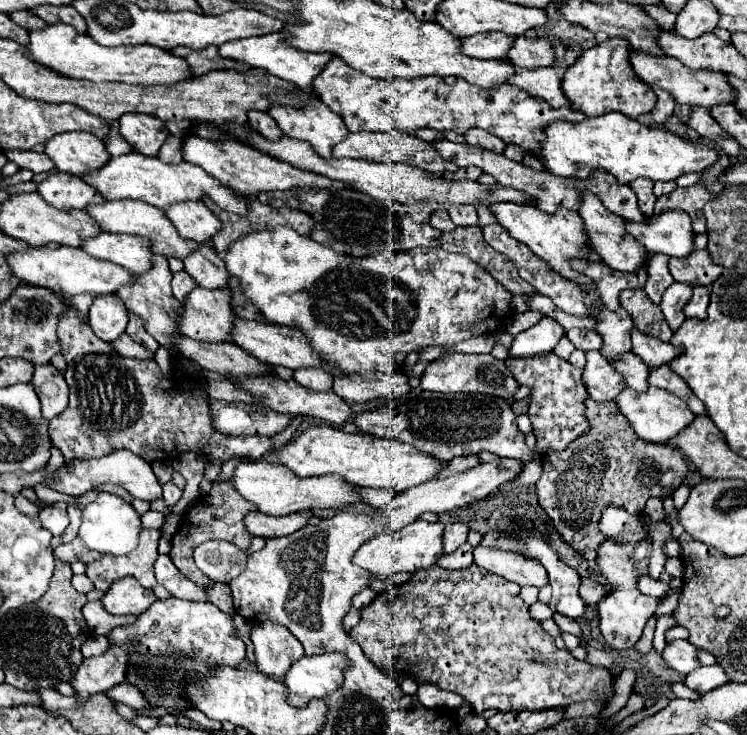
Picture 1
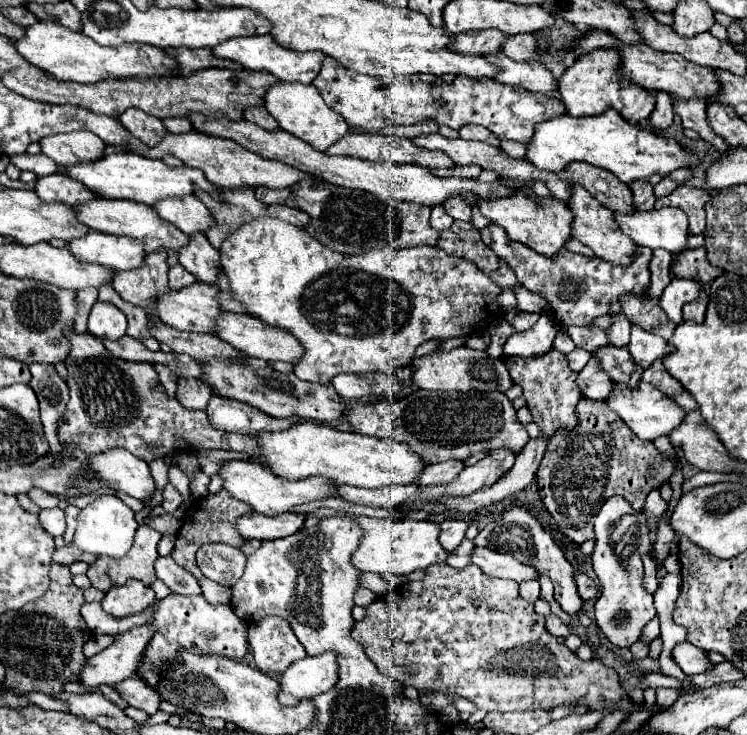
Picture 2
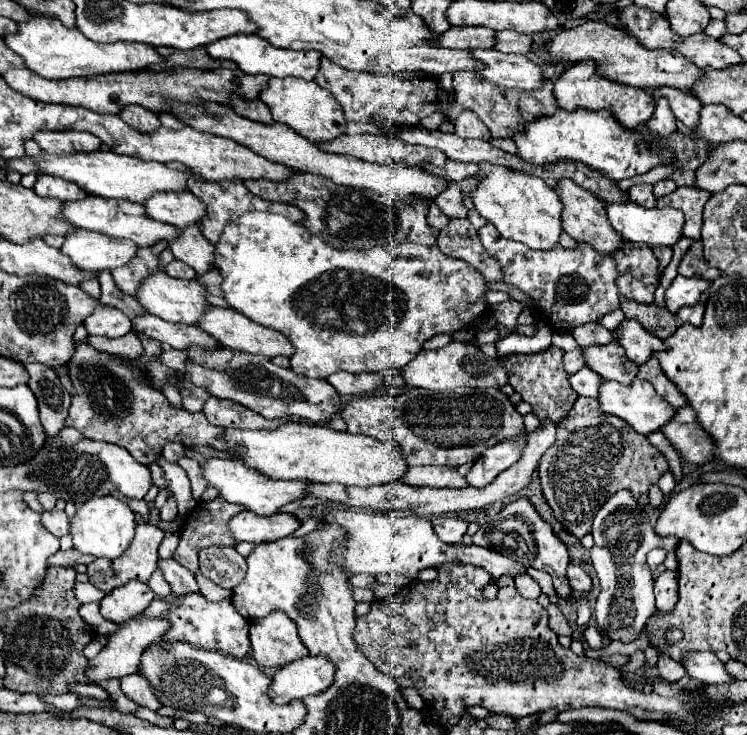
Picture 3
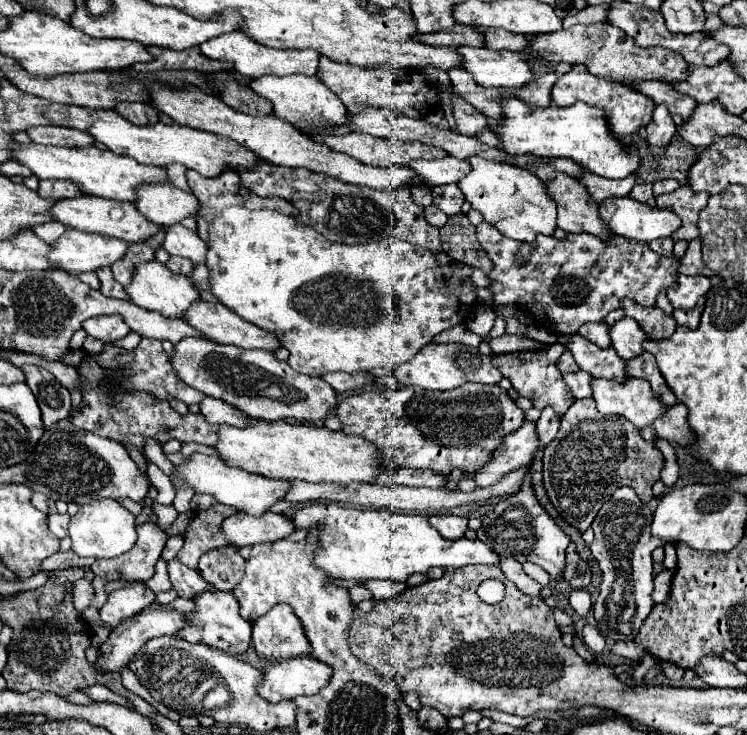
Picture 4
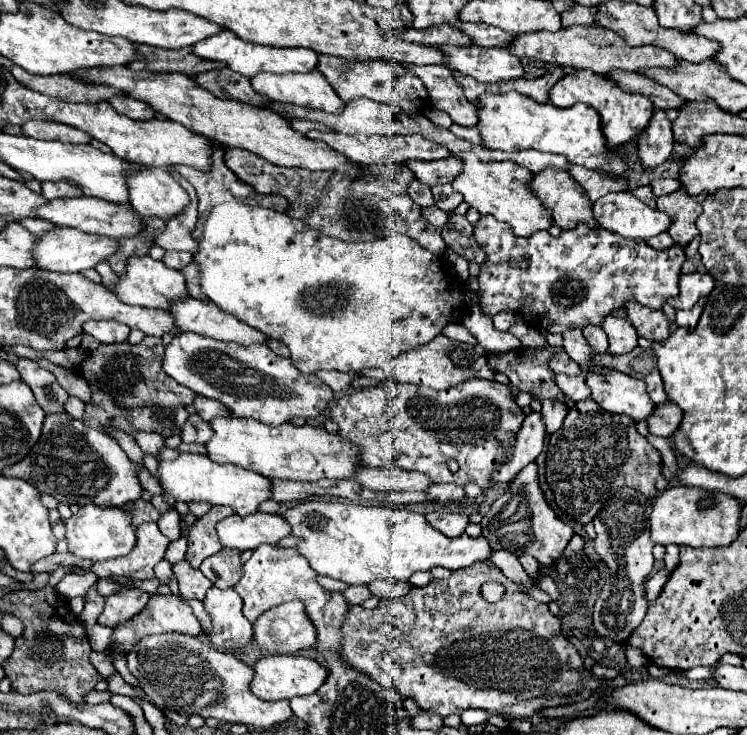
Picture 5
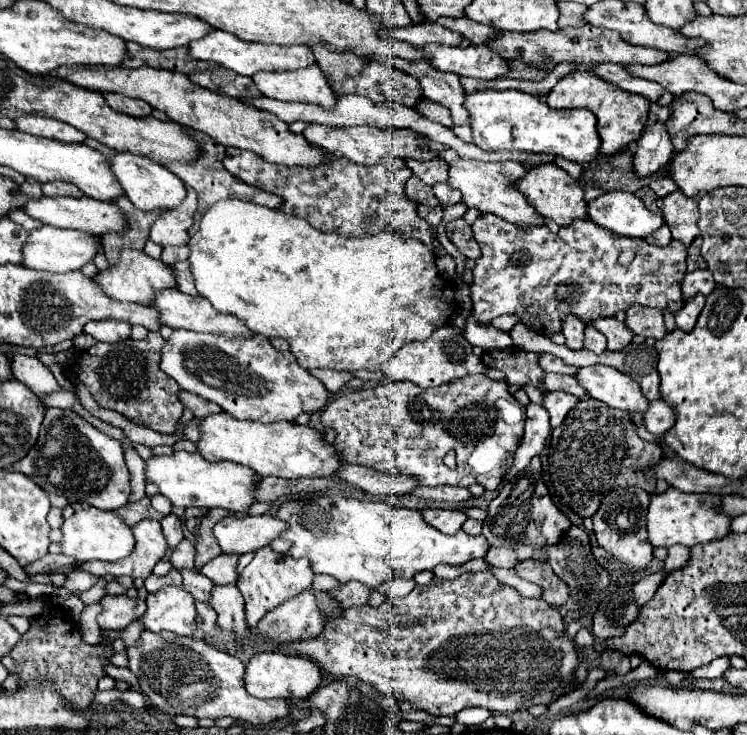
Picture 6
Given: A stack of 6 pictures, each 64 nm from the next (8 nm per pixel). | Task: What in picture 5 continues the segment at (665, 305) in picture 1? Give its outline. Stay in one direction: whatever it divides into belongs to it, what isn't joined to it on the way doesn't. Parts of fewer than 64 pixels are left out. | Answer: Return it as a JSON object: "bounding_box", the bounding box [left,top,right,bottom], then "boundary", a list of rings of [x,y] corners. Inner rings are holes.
{"bounding_box":[667,272,714,310],"boundary":[[[692,272],[692,274],[684,274],[680,276],[680,296],[678,298],[669,298],[667,303],[676,310],[688,310],[692,308],[700,296],[708,296],[714,288],[714,278],[712,274],[700,274],[700,272]]]}

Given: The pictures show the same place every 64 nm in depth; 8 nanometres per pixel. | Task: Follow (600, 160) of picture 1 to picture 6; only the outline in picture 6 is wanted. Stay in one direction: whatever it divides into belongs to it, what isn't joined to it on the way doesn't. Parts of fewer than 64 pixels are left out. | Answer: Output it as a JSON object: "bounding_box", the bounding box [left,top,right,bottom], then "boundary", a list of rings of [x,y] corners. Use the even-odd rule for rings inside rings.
{"bounding_box":[464,88,600,164],"boundary":[[[492,88],[466,92],[464,108],[470,114],[474,144],[482,150],[520,150],[520,152],[536,152],[536,154],[554,154],[574,160],[578,164],[592,162],[598,156],[600,138],[596,132],[596,116],[586,108],[552,110],[544,102],[538,102],[538,98],[532,94],[520,90],[492,90]]]}

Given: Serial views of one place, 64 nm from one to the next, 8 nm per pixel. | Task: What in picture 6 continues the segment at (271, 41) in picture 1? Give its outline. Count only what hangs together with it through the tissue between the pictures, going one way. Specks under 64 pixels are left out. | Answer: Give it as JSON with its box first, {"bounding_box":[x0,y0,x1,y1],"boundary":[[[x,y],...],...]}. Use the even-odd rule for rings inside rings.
{"bounding_box":[188,30,314,76],"boundary":[[[212,30],[204,38],[192,40],[188,44],[190,56],[196,60],[206,60],[206,62],[216,62],[222,68],[234,70],[240,76],[254,76],[260,70],[298,70],[304,66],[314,64],[314,56],[308,46],[266,46],[266,44],[254,44],[254,42],[244,42],[224,30]]]}

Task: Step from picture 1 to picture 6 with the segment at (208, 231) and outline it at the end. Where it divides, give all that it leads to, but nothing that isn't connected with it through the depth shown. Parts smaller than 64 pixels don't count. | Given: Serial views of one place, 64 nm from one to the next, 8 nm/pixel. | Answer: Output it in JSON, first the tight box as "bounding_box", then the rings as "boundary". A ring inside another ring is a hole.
{"bounding_box":[110,152,186,210],"boundary":[[[114,152],[110,158],[110,168],[120,182],[124,194],[130,198],[130,202],[140,210],[156,210],[156,208],[174,208],[184,200],[186,186],[182,180],[168,172],[162,164],[154,164],[150,158],[134,154],[134,152]]]}

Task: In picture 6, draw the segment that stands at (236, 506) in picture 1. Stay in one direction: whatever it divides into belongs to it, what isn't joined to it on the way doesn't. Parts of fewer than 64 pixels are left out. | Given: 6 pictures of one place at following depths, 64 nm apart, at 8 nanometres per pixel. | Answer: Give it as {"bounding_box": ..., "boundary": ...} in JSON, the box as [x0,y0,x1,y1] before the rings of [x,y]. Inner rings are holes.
{"bounding_box":[196,508,228,568],"boundary":[[[212,508],[198,524],[198,540],[196,540],[196,566],[202,568],[206,562],[210,562],[212,558],[216,558],[220,554],[220,546],[216,544],[214,536],[212,536],[212,526],[222,520],[228,512],[222,508]]]}

